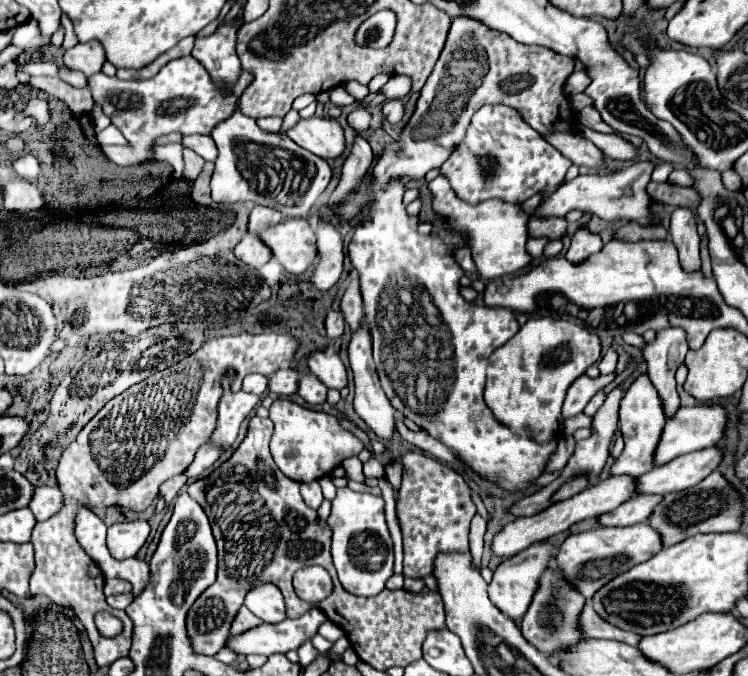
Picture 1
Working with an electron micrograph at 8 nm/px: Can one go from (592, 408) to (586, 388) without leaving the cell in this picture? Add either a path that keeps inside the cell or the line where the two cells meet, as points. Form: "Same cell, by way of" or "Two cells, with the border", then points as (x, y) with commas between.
Two cells, with the border (584, 411), (584, 408), (588, 405), (588, 402), (590, 402), (590, 400), (596, 395), (596, 392), (599, 392), (599, 389), (603, 389)

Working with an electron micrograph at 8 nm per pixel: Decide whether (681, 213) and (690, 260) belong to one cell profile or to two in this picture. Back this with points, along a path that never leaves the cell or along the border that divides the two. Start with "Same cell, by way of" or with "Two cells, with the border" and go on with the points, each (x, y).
Same cell, by way of (680, 242), (687, 257)

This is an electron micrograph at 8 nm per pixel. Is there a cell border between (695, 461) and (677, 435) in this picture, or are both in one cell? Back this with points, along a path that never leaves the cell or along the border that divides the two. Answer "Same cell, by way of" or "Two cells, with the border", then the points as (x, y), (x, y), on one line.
Two cells, with the border (653, 467), (664, 466), (664, 464), (671, 462), (674, 458), (678, 458), (678, 456), (716, 445)

